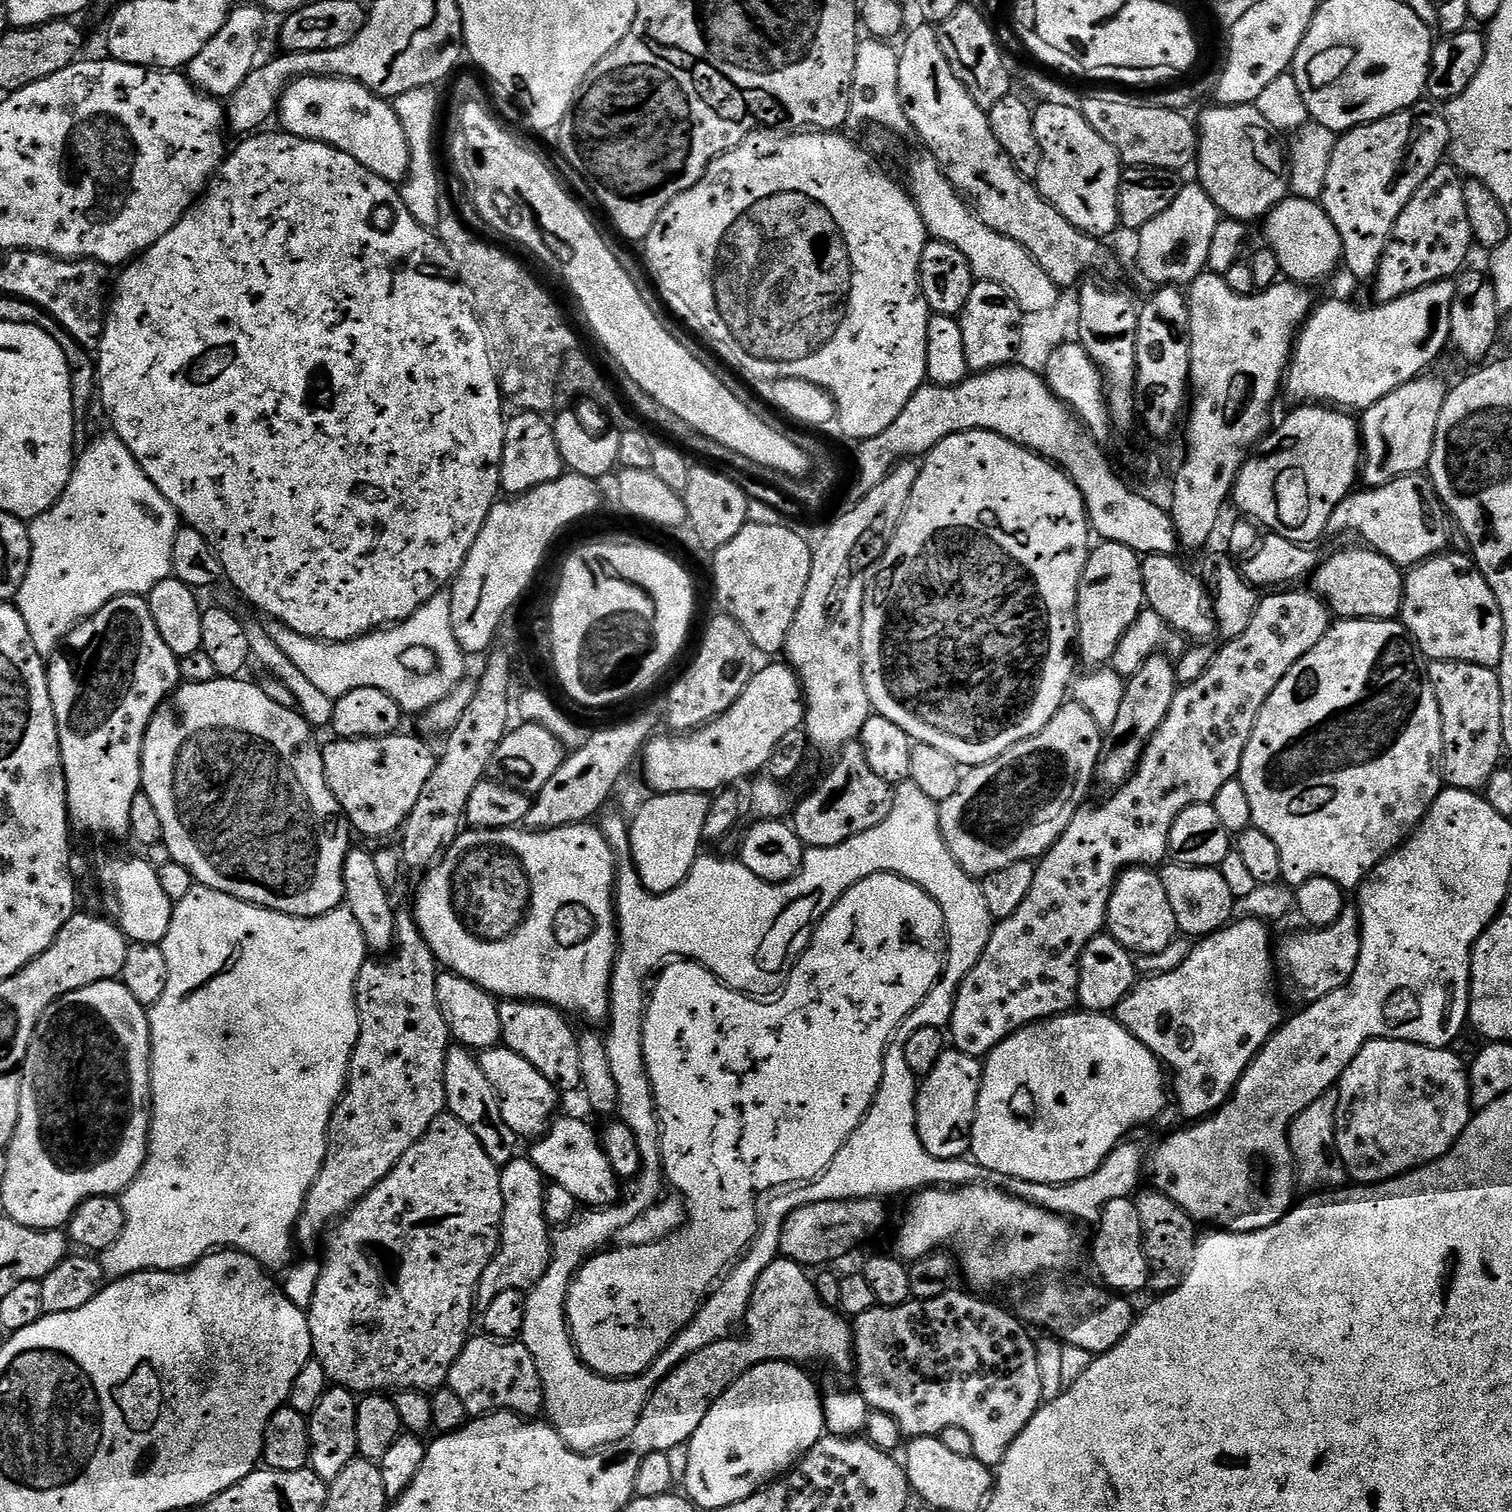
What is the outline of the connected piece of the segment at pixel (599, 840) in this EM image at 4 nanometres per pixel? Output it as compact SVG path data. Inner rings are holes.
M591 823L571 824L562 828L552 828L548 832L529 830L524 826L514 828L474 828L461 831L448 851L439 861L423 873L424 881L416 892L416 908L414 915L416 925L436 955L437 965L447 971L458 974L478 986L504 1000L526 1000L538 1004L548 1004L559 1008L569 1017L581 1016L589 1020L589 1025L600 1026L607 1021L608 1007L612 997L612 967L616 965L618 951L618 925L616 923L616 873L618 857L608 845L599 827L591 828Z

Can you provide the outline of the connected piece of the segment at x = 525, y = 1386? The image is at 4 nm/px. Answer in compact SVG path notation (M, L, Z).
M487 1334L473 1335L462 1354L454 1362L448 1375L447 1387L458 1394L462 1406L466 1406L469 1417L479 1418L493 1412L515 1412L517 1416L536 1418L544 1412L544 1391L538 1378L538 1366L534 1358L530 1358L530 1350L522 1342L501 1342Z

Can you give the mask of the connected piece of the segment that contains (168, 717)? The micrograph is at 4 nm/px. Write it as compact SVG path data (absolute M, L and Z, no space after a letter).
M217 678L201 684L181 683L153 714L144 735L142 791L150 798L150 802L154 802L154 810L158 810L164 844L169 848L172 860L186 866L196 884L204 884L207 888L230 894L247 904L257 904L260 908L269 908L282 914L324 916L345 903L342 870L350 847L350 825L342 806L338 806L338 798L334 798L326 782L322 758L318 754L318 744L316 748L315 742L308 740L309 725L302 722L299 715L296 716L292 716L288 708L276 708L275 702L268 700L267 694L260 692L258 685L247 684L244 678Z

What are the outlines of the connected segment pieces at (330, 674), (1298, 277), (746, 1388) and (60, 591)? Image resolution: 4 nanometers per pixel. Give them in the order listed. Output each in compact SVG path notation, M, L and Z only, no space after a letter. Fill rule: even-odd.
M445 590L434 594L434 598L427 600L413 616L406 618L400 624L385 627L383 630L367 632L356 640L347 640L341 644L330 644L326 640L311 640L294 630L290 630L285 624L273 623L270 633L279 650L302 670L304 677L322 694L333 701L341 700L350 690L359 688L373 688L382 690L398 702L401 713L416 712L422 714L431 704L442 702L446 694L458 686L460 680L465 679L464 660L466 654L458 646L454 638L454 626L450 622L450 598L451 591Z
M1283 200L1273 212L1269 212L1262 227L1268 235L1267 243L1276 253L1281 273L1289 281L1312 286L1315 280L1324 280L1336 264L1341 263L1344 244L1340 241L1338 230L1334 230L1334 222L1325 214L1323 207L1315 200Z
M785 1360L755 1364L716 1399L714 1406L710 1406L706 1418L702 1418L702 1426L694 1430L692 1439L686 1445L688 1461L684 1468L682 1464L683 1491L697 1509L719 1510L722 1506L750 1498L761 1488L791 1472L800 1457L826 1435L822 1392L804 1372L807 1371L801 1365L788 1364Z
M103 434L97 435L88 445L88 448L77 455L74 467L68 477L66 490L61 494L57 504L52 508L45 508L44 513L34 517L28 524L28 533L32 543L32 557L30 558L30 566L28 567L26 578L16 595L14 606L22 614L22 618L26 622L26 630L30 630L30 638L34 638L34 650L38 650L38 654L42 657L52 657L61 647L65 638L75 630L76 625L87 620L88 617L94 615L98 610L102 610L102 606L106 606L119 596L144 596L154 586L158 586L158 582L169 579L170 542L175 538L176 531L181 526L182 521L175 506L160 493L158 486L154 486L154 482L150 482L150 478L144 473L142 466L134 458L134 454L130 454L126 442L122 442L122 438L118 438L114 434L108 434L108 436L103 436Z

